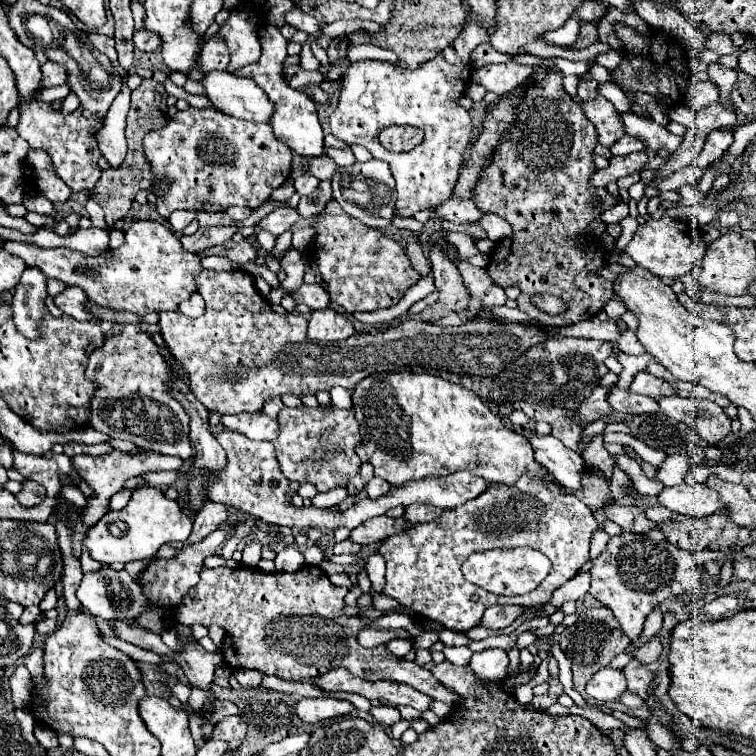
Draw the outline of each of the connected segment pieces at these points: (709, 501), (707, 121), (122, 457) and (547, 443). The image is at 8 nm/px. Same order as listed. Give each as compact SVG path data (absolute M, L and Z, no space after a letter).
M707 485L665 487L657 495L657 499L669 511L691 515L691 517L709 517L713 513L719 513L723 507L717 491Z
M717 101L717 103L711 103L697 113L689 107L671 109L669 119L686 127L686 134L679 149L671 155L671 161L677 163L677 169L685 169L699 155L699 151L703 149L705 137L713 129L725 129L725 127L735 123L735 111L729 107L723 107Z
M115 449L113 453L103 455L103 457L77 455L77 457L73 457L73 465L79 471L79 475L83 477L83 481L87 481L95 489L95 493L97 493L97 497L89 499L87 501L87 507L83 509L83 525L89 529L89 525L95 525L107 513L109 497L115 495L117 491L121 491L121 487L123 487L123 483L127 479L139 477L139 475L143 475L147 471L159 471L159 469L163 469L163 471L167 471L167 469L177 471L177 469L183 467L183 459L161 455L161 453L155 453L155 451L139 451L137 455L125 455L125 453L121 453L121 451Z
M535 431L531 435L529 443L535 451L535 461L539 465L543 465L561 485L565 485L569 489L579 489L585 461L581 459L581 455L577 451L567 449L553 435L537 435Z

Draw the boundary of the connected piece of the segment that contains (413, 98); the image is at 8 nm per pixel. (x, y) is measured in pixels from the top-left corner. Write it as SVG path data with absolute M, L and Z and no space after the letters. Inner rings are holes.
M467 17L465 27L461 31L461 35L457 37L457 41L453 41L451 47L443 49L433 61L421 65L419 69L411 71L411 69L399 69L391 63L383 63L383 61L357 61L353 65L349 65L347 69L347 77L343 75L343 89L341 89L341 99L337 109L331 115L331 133L345 141L347 145L363 145L365 149L371 151L371 155L375 159L387 161L391 167L391 173L395 177L397 183L397 201L395 201L395 215L399 217L413 217L413 213L421 211L421 209L433 209L437 205L441 205L443 201L447 201L453 195L453 187L455 187L455 173L459 173L459 161L463 161L463 153L469 145L471 139L471 117L469 113L459 107L455 103L455 99L459 99L463 95L463 91L467 89L469 81L471 81L471 51L489 41L487 31L483 29L483 25L479 25L479 21L475 21L475 17ZM389 125L413 125L425 131L425 139L421 145L417 145L415 149L411 149L409 153L391 153L385 151L385 147L379 143L377 135L389 127Z

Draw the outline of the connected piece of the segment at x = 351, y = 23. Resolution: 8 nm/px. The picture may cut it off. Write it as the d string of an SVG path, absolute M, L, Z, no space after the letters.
M351 19L339 20L331 24L325 24L322 27L322 33L331 38L338 37L343 34L349 34L358 29L366 29L371 33L381 31L382 26L378 23L369 20Z

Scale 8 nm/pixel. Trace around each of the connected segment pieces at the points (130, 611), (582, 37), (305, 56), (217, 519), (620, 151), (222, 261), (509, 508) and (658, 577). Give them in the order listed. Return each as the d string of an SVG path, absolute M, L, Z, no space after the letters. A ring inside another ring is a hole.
M103 567L99 573L87 573L77 589L77 597L81 601L81 605L93 615L93 617L101 617L105 621L117 619L117 621L133 621L139 619L141 613L145 613L147 609L147 597L143 595L141 587L129 577L129 573L123 571L115 571L111 567Z
M593 21L591 25L583 25L583 29L579 33L579 41L573 47L583 49L583 47L595 43L595 41L599 41L599 37L597 37L597 21Z
M309 35L308 39L304 42L304 44L302 44L299 62L300 68L302 70L315 71L319 70L319 68L321 67L319 61L316 60L313 53L311 52L311 44L316 39L317 36Z
M209 501L207 509L203 509L203 513L195 515L191 537L185 543L181 543L181 547L203 541L209 533L213 533L225 521L227 521L227 509L225 509L225 505L215 505L215 503Z
M625 135L625 137L621 137L619 141L615 141L615 143L609 147L609 151L611 151L613 155L627 155L627 153L633 153L633 151L645 151L645 145L643 145L641 141L637 141L635 137Z
M205 257L201 261L203 269L211 269L211 271L225 271L225 269L237 269L235 263L231 263L227 257Z
M547 475L547 485L539 485L539 481L519 481L515 489L491 485L481 497L443 511L439 519L385 539L379 545L379 553L387 561L385 587L381 593L399 601L399 613L411 615L413 619L435 621L437 625L459 633L477 627L483 611L491 605L535 607L549 603L551 593L575 577L589 561L589 541L597 529L597 521L591 509L581 501L575 501L575 497L567 497L551 475ZM503 547L533 547L551 559L553 569L535 591L523 597L499 597L463 579L461 565L471 553ZM473 595L479 595L477 603L471 601Z
M623 531L609 539L605 551L593 561L591 567L591 595L613 611L623 633L637 641L647 615L665 599L679 593L693 593L703 587L703 571L697 567L695 557L671 545L669 541L655 543L639 533Z

